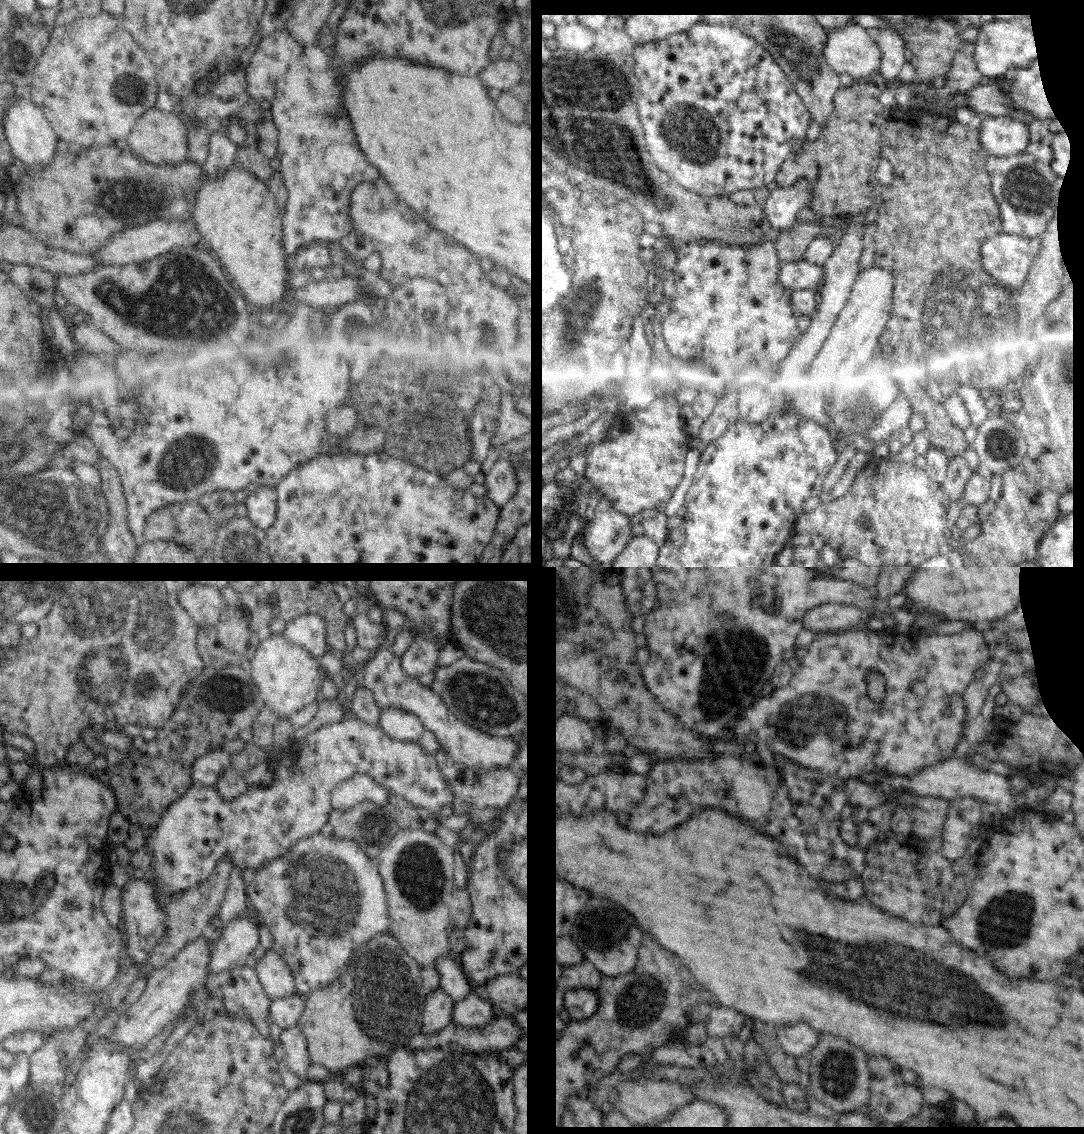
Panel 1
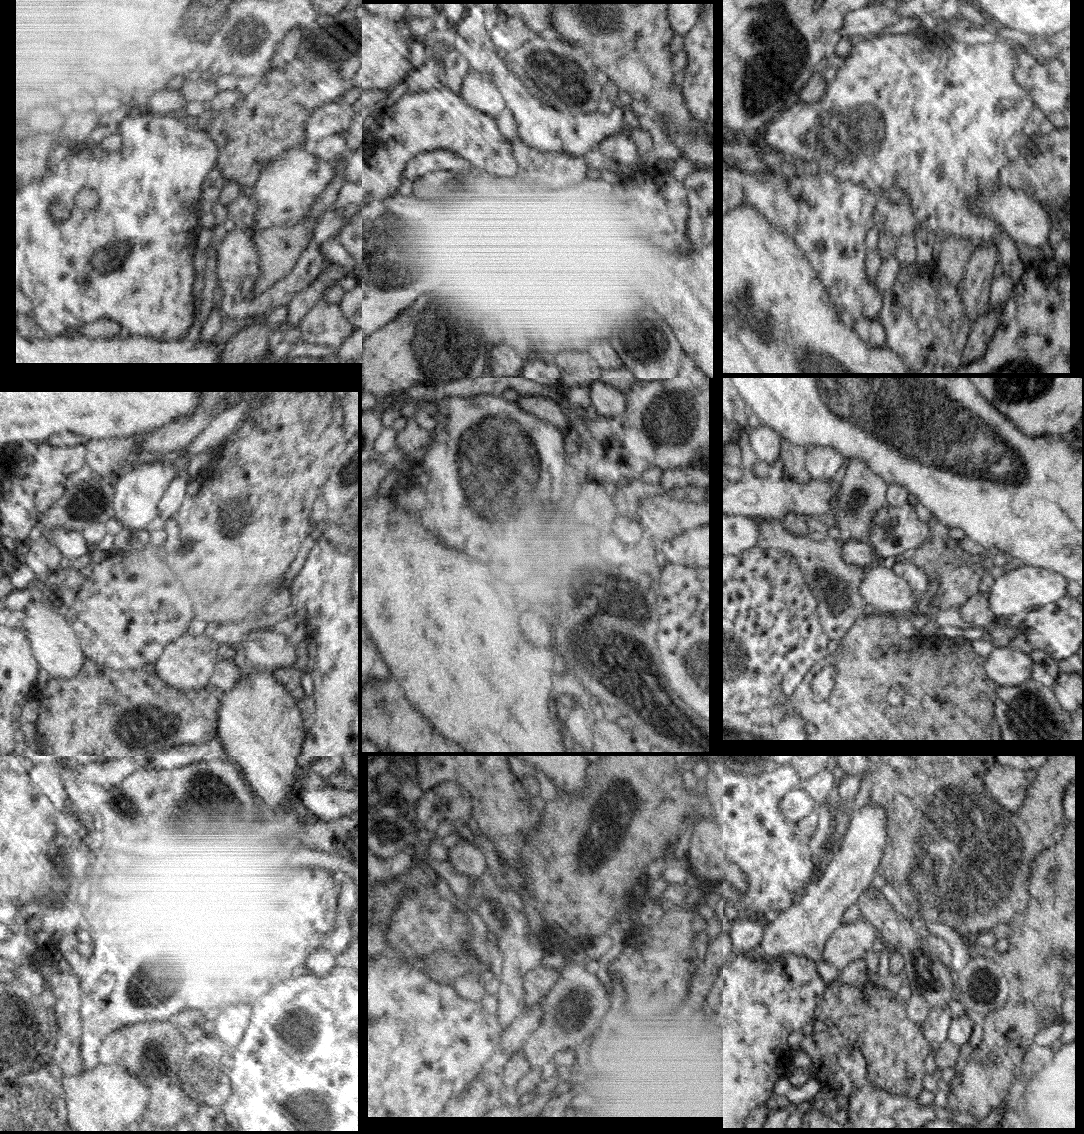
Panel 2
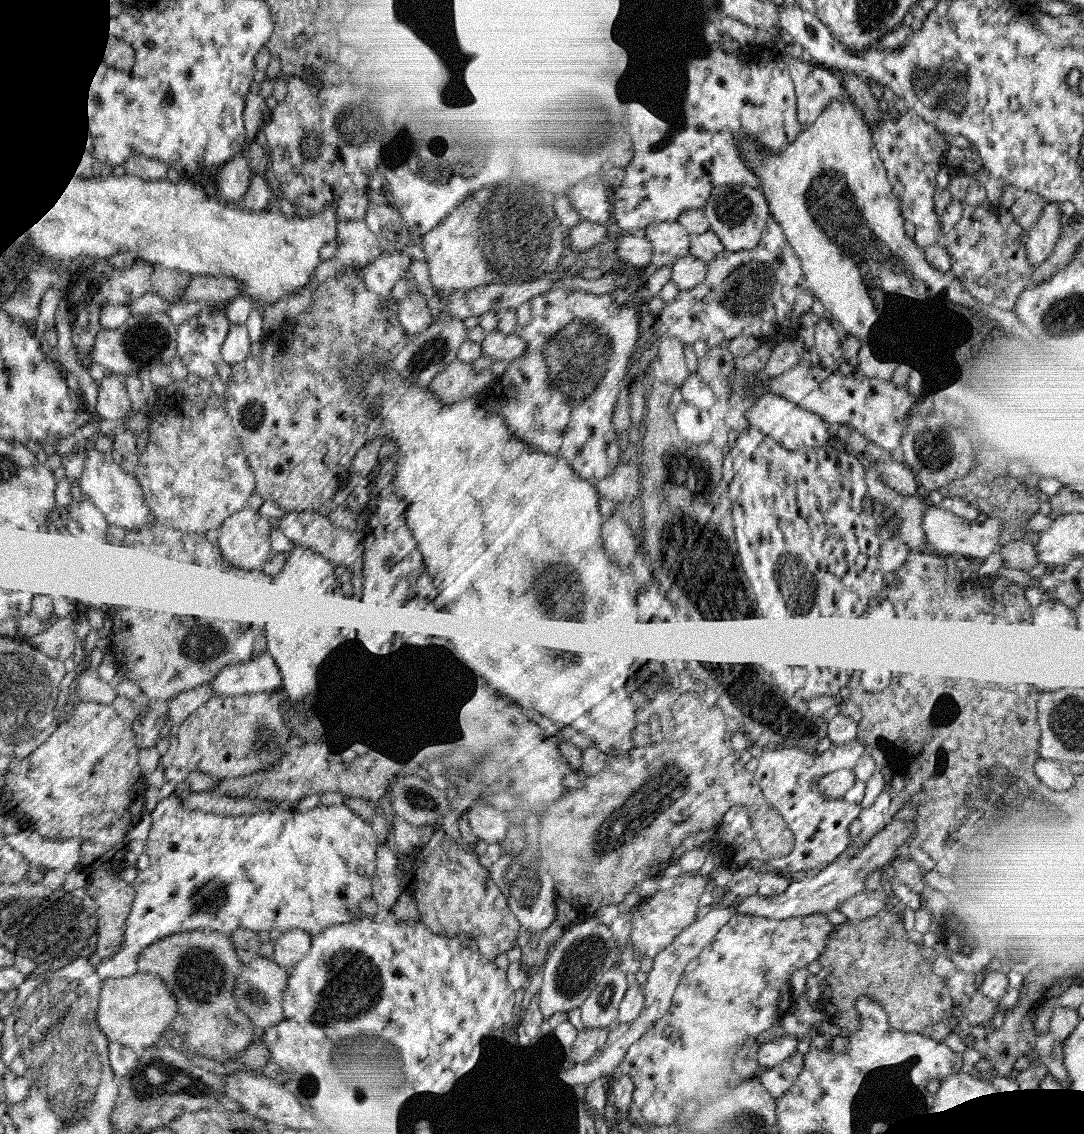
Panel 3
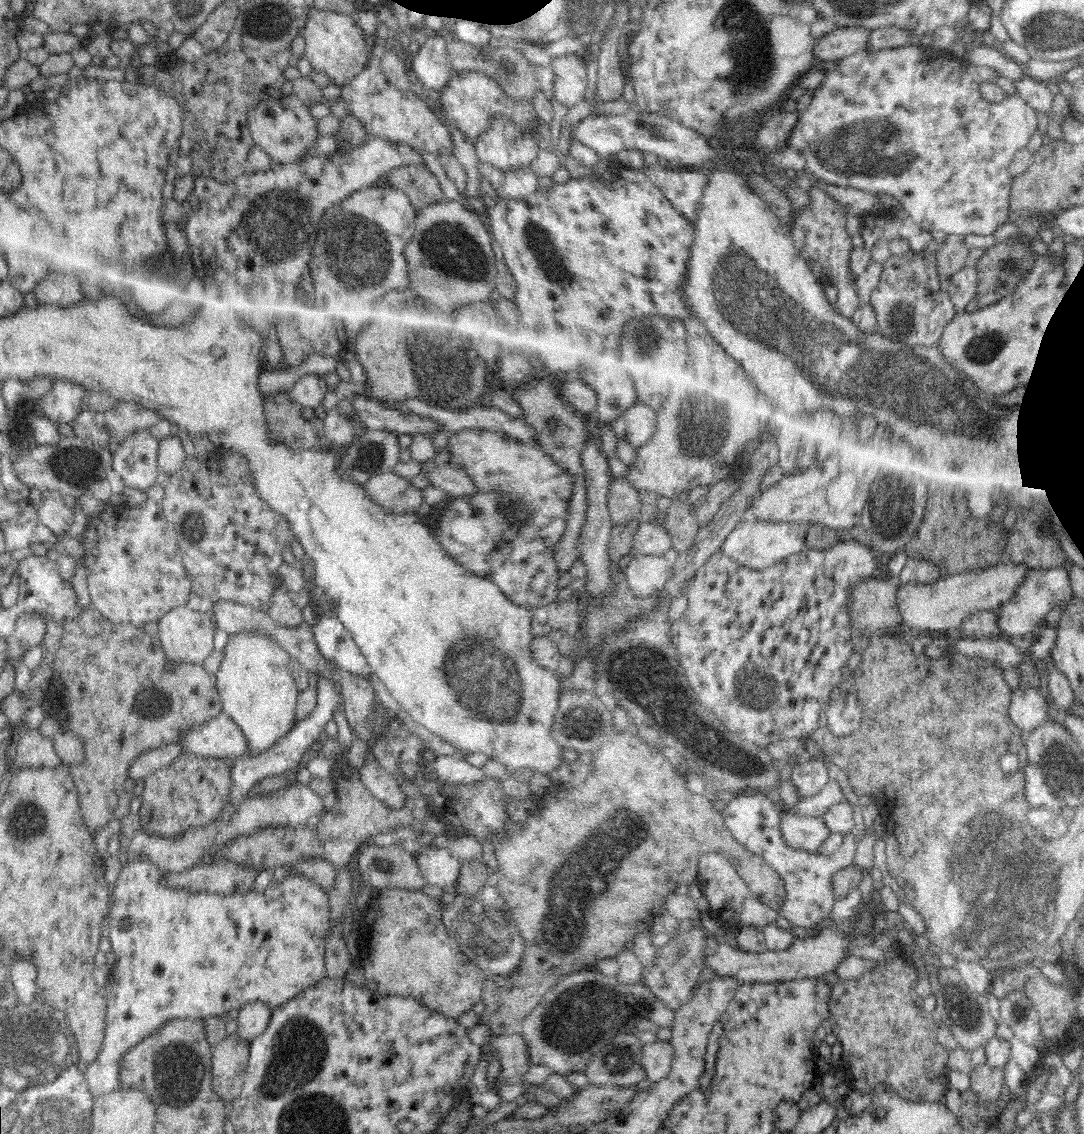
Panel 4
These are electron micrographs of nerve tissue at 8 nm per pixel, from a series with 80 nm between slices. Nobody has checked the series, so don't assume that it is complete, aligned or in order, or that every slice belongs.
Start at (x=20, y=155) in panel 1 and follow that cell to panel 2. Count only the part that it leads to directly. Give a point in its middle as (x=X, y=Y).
(x=53, y=643)

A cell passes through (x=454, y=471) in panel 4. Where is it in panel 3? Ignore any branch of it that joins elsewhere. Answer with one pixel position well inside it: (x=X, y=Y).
(x=509, y=346)

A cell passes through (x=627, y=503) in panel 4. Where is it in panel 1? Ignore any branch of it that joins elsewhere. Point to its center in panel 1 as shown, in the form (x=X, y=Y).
(x=582, y=1118)

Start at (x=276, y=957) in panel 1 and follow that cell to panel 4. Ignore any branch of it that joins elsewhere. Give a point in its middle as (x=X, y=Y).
(x=321, y=332)

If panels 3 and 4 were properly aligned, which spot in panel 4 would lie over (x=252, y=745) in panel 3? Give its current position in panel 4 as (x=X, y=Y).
(x=213, y=816)

